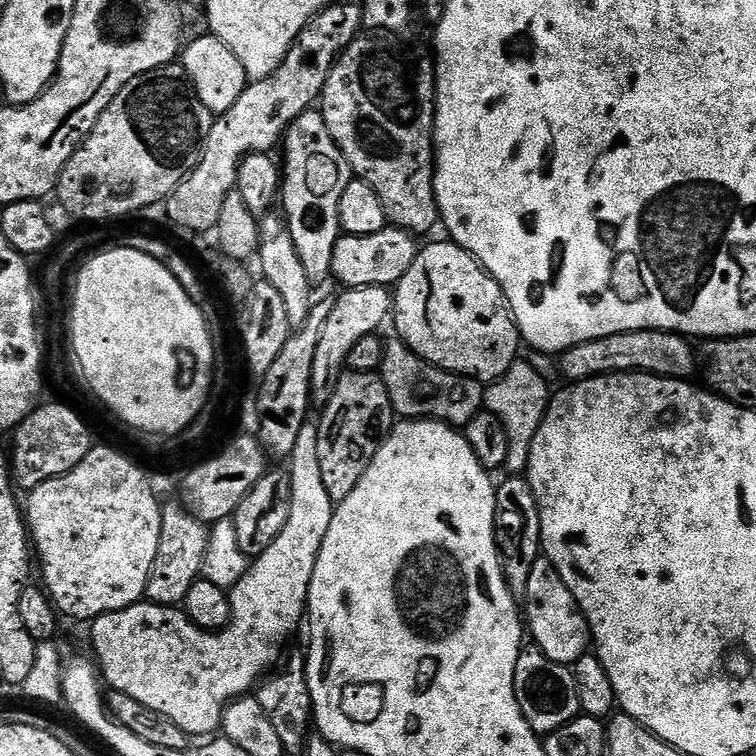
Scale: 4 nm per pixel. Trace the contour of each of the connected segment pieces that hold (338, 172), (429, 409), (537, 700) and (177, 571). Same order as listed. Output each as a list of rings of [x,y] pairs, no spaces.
[[[318,110],[306,111],[293,124],[289,124],[286,144],[287,140],[288,149],[284,152],[284,162],[282,160],[282,208],[284,204],[282,216],[288,225],[294,250],[298,250],[298,258],[302,258],[306,278],[310,278],[312,285],[320,286],[324,279],[332,276],[334,246],[342,234],[338,202],[342,202],[342,194],[354,178],[352,168],[346,162],[342,150],[338,150],[334,138],[330,138],[330,130],[326,130],[326,118]]]
[[[399,338],[390,339],[384,345],[384,361],[380,364],[379,375],[384,378],[384,385],[392,399],[392,410],[397,417],[410,420],[439,420],[442,424],[463,426],[484,408],[485,385],[474,376],[459,376],[441,368],[427,364],[421,356],[408,349],[407,344]]]
[[[535,646],[525,647],[520,653],[518,666],[514,670],[514,690],[516,691],[516,701],[526,718],[526,722],[538,734],[556,732],[581,715],[578,686],[572,668],[567,664],[550,662],[550,658],[546,658],[546,654],[542,654],[540,649]]]
[[[165,503],[162,508],[162,538],[158,542],[158,558],[154,558],[146,593],[147,599],[154,604],[183,605],[190,586],[194,586],[194,582],[201,579],[204,571],[209,525],[199,520],[191,508],[180,504]]]

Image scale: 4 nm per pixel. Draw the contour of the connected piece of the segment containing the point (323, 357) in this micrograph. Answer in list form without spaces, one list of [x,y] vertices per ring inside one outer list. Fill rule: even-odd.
[[[362,286],[361,288],[350,288],[341,291],[341,296],[335,297],[336,305],[334,310],[330,310],[330,318],[326,318],[326,326],[322,326],[322,338],[318,338],[318,350],[314,354],[314,370],[310,374],[310,386],[312,387],[313,405],[317,404],[317,409],[323,410],[334,398],[334,390],[338,390],[338,382],[348,368],[348,355],[350,350],[357,342],[362,342],[362,338],[379,333],[380,327],[384,324],[384,319],[389,319],[390,313],[394,308],[394,296],[388,288],[378,286]]]

